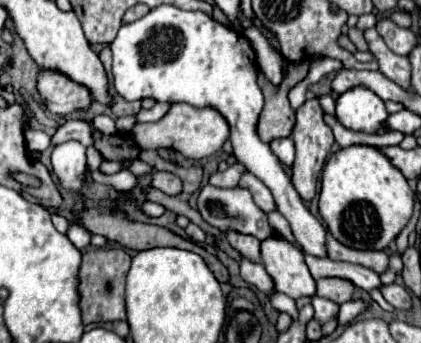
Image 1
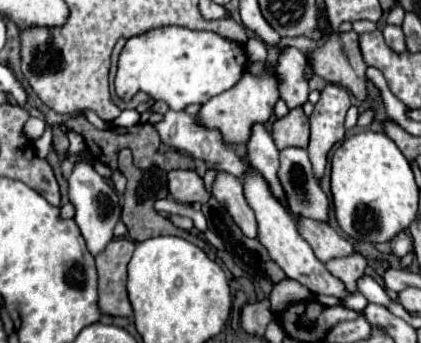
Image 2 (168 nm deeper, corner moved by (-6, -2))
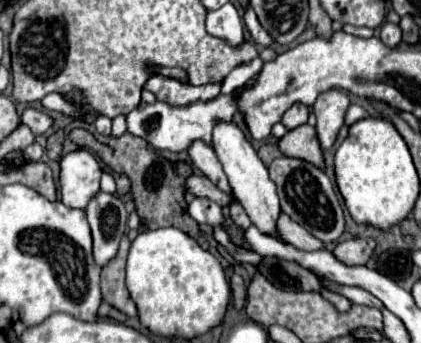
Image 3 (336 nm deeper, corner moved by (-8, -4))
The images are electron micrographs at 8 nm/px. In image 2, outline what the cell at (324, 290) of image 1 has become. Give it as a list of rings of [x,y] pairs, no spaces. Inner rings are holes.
[[[354,253],[350,257],[340,257],[340,259],[330,259],[326,263],[326,269],[342,279],[342,283],[346,283],[346,291],[350,293],[356,293],[356,283],[358,279],[364,275],[364,269],[366,269],[366,259],[364,255],[360,253]]]

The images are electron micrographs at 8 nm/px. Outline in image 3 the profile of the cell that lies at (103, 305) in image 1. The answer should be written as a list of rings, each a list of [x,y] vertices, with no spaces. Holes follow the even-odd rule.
[[[124,235],[120,241],[118,255],[102,269],[102,297],[106,303],[114,305],[128,317],[136,317],[136,305],[124,283],[124,267],[126,267],[128,249],[130,249],[130,239]]]

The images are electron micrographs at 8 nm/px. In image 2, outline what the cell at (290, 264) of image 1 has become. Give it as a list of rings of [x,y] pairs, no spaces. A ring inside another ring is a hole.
[[[256,171],[248,173],[246,183],[244,183],[244,195],[246,195],[248,205],[256,213],[258,241],[268,249],[270,259],[274,259],[274,263],[278,263],[278,267],[282,267],[282,271],[286,273],[288,279],[294,279],[294,281],[302,283],[314,295],[336,295],[336,297],[346,297],[348,295],[342,281],[338,281],[336,277],[332,277],[326,271],[324,263],[314,255],[314,251],[310,251],[310,245],[306,243],[306,239],[302,239],[302,235],[298,235],[296,221],[292,219],[288,209],[276,197],[272,197],[272,193],[268,189],[268,183],[264,181],[264,177],[260,173],[256,173]]]

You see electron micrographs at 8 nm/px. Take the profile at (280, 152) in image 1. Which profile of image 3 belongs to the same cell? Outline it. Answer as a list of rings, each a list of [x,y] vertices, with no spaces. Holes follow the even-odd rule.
[[[278,157],[270,163],[268,171],[270,171],[270,179],[276,183],[276,189],[278,189],[282,213],[286,213],[292,221],[308,229],[308,233],[312,233],[316,239],[324,241],[326,245],[340,239],[346,225],[344,209],[332,189],[328,175],[322,169],[302,159]]]

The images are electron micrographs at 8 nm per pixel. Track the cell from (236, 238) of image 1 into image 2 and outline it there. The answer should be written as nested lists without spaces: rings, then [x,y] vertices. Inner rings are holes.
[[[220,171],[214,183],[214,189],[212,189],[212,197],[218,199],[218,203],[222,203],[226,213],[230,213],[230,217],[234,219],[234,223],[240,227],[240,231],[246,237],[250,239],[258,237],[258,225],[256,225],[254,211],[250,211],[242,185],[238,183],[236,177]]]

